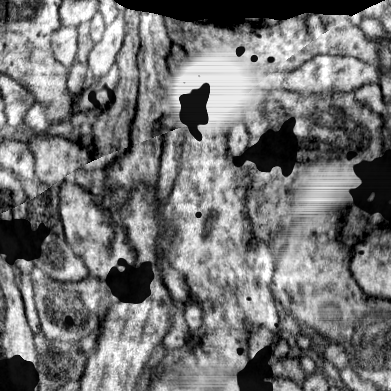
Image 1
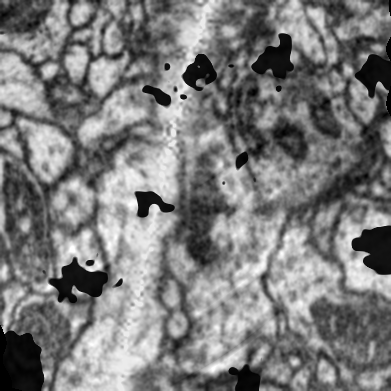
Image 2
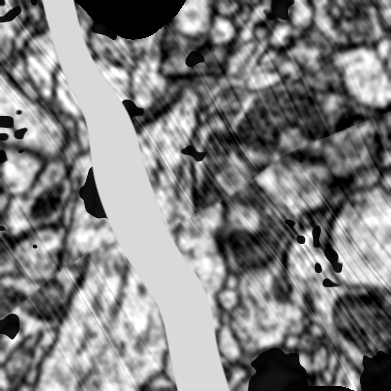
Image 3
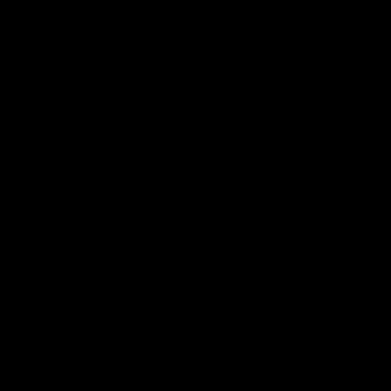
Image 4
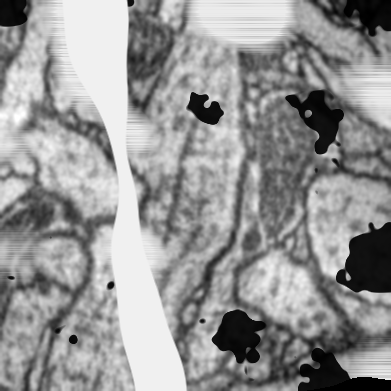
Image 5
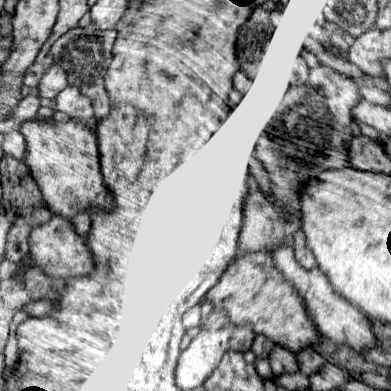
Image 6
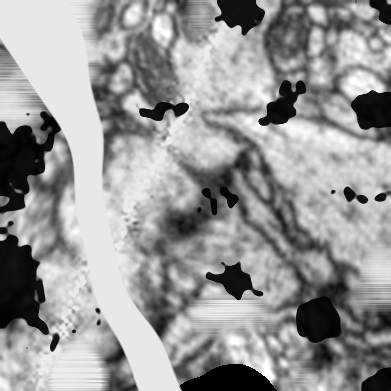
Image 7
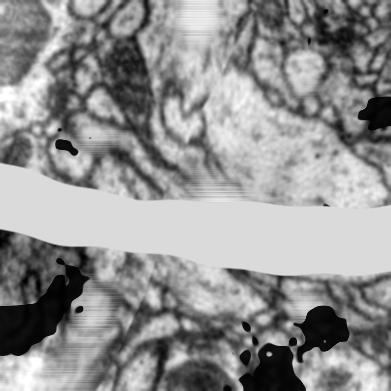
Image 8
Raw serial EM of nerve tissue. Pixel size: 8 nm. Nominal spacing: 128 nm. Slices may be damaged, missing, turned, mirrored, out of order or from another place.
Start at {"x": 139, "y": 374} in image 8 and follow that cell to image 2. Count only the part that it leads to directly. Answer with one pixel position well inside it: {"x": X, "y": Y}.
{"x": 226, "y": 249}

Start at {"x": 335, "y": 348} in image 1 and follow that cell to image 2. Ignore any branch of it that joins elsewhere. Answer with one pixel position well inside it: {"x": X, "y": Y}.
{"x": 326, "y": 373}

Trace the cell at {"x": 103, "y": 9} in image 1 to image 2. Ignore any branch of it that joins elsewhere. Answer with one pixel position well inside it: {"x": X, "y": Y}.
{"x": 114, "y": 4}

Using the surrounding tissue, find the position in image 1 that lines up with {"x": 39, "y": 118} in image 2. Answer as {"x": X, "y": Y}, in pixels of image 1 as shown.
{"x": 31, "y": 122}

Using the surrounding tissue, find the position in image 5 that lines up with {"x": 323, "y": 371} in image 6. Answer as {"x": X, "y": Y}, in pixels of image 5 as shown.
{"x": 326, "y": 343}

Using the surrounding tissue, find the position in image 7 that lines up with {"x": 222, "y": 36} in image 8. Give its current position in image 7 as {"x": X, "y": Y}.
{"x": 253, "y": 51}

